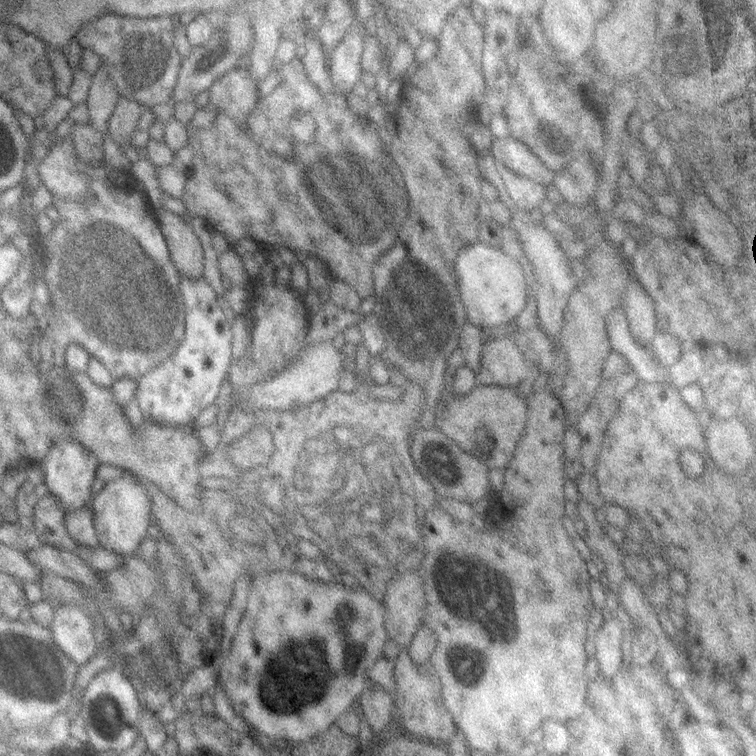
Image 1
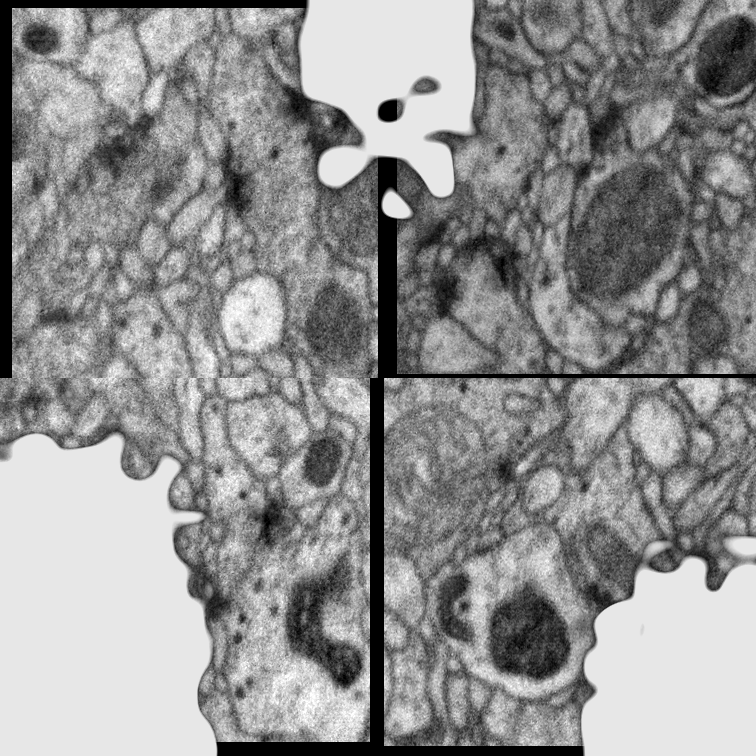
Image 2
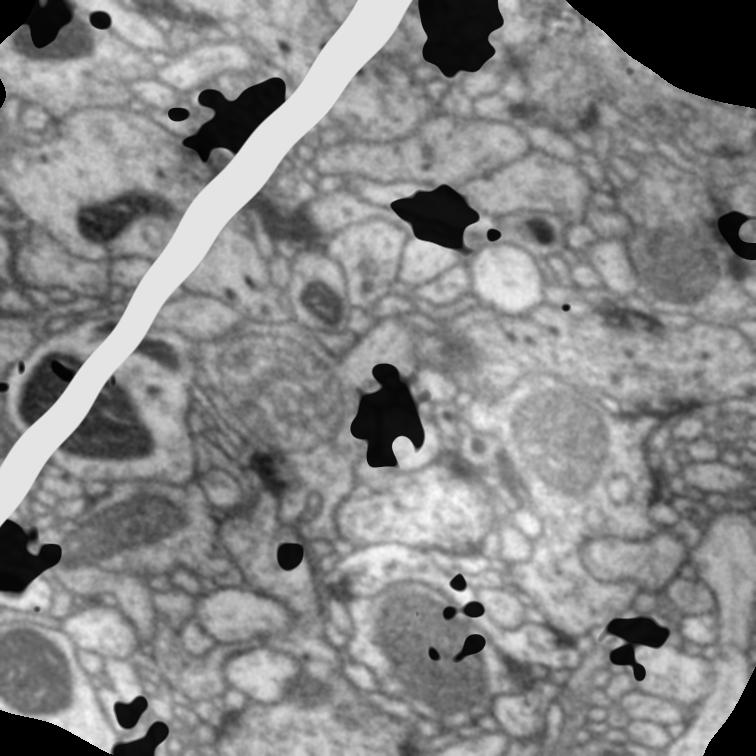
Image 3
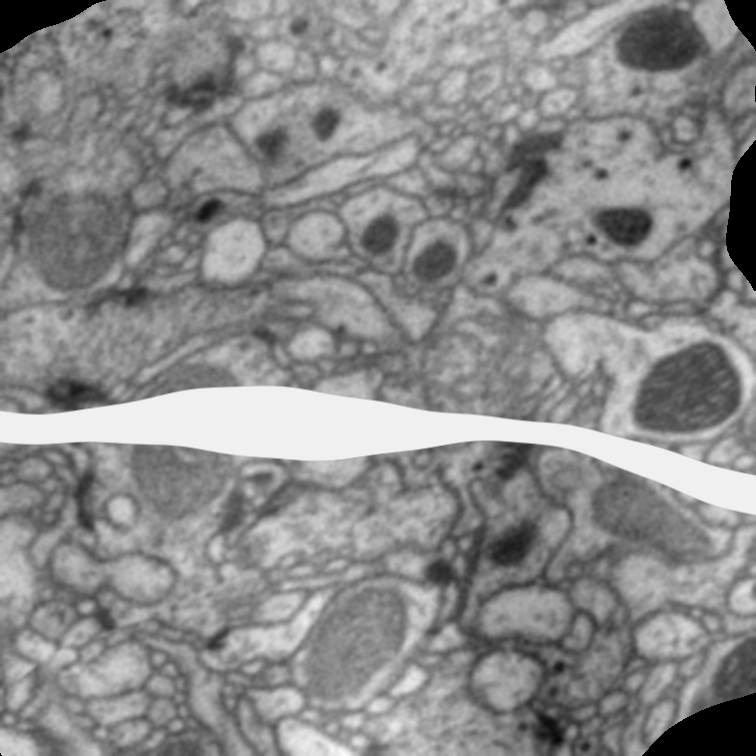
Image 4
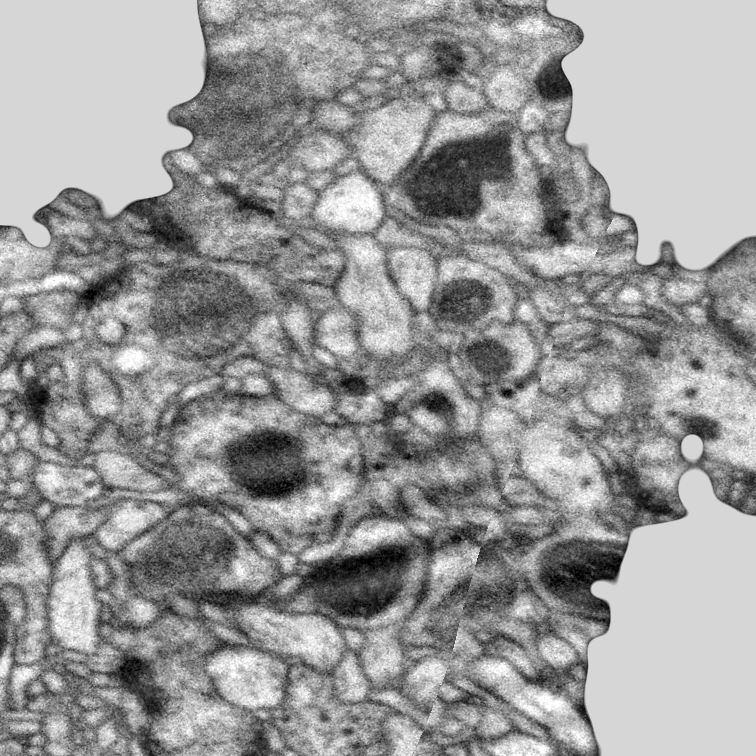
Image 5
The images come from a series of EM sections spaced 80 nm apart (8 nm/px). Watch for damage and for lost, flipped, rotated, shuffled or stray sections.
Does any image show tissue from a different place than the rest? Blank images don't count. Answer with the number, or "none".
none

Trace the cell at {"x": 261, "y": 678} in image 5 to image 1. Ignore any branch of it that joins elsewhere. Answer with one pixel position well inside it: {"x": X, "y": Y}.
{"x": 68, "y": 471}

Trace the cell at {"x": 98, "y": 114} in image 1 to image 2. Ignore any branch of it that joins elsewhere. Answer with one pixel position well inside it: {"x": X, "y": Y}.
{"x": 598, "y": 33}

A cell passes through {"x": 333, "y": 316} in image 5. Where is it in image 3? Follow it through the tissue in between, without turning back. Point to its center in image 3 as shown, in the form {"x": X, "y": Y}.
{"x": 435, "y": 386}

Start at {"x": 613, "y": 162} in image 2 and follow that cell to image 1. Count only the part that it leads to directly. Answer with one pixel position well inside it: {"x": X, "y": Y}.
{"x": 114, "y": 290}

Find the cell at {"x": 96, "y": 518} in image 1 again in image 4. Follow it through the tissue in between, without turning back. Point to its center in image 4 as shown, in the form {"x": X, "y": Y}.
{"x": 537, "y": 614}

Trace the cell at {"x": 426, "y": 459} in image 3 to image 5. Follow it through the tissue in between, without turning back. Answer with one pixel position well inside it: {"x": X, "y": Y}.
{"x": 303, "y": 394}

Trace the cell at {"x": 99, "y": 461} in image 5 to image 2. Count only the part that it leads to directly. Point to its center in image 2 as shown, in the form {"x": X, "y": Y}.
{"x": 559, "y": 189}

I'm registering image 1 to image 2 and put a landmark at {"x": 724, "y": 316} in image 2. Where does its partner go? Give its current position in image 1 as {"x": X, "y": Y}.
{"x": 44, "y": 394}

